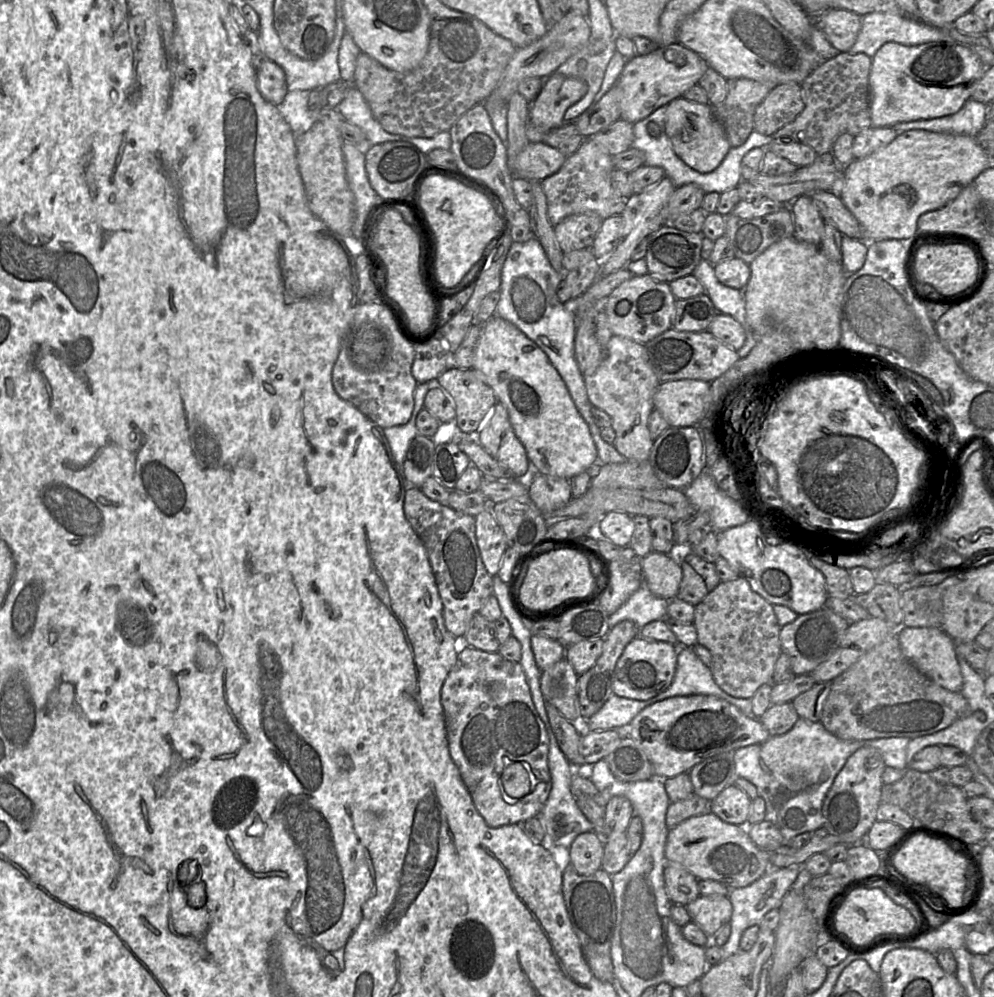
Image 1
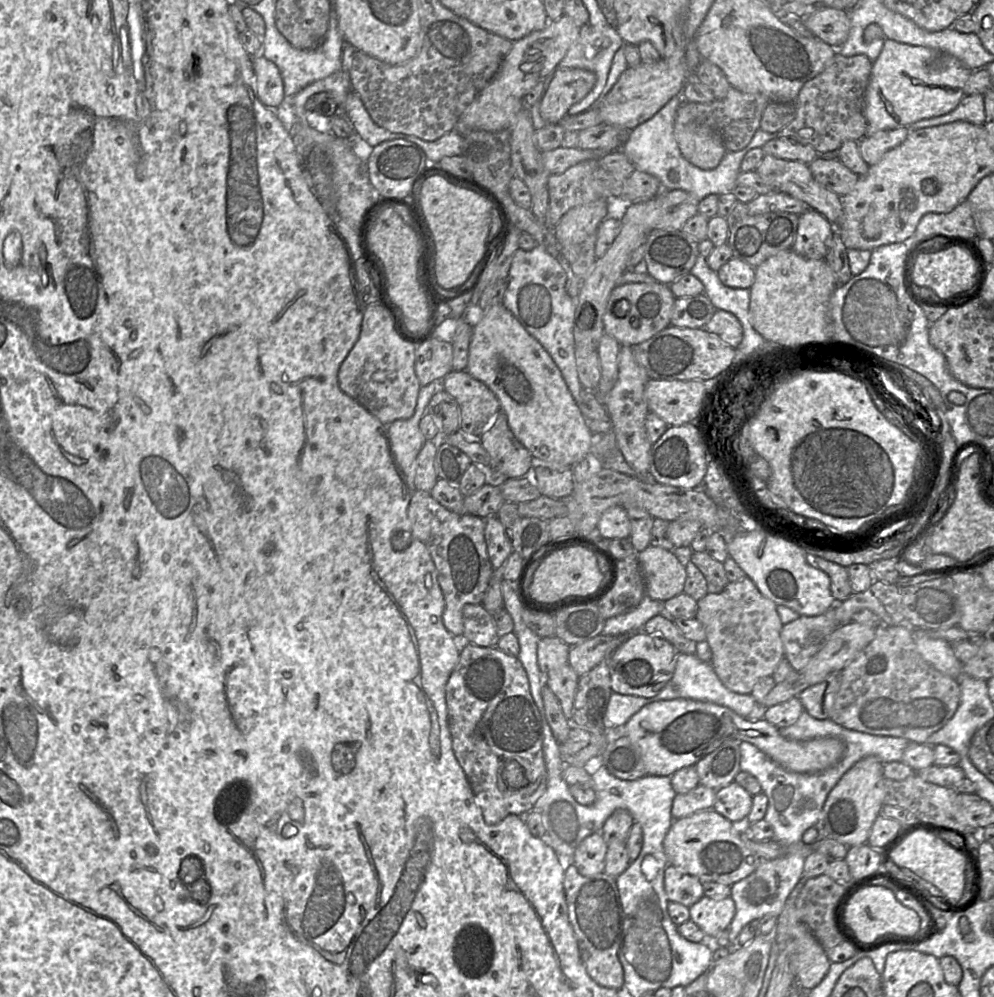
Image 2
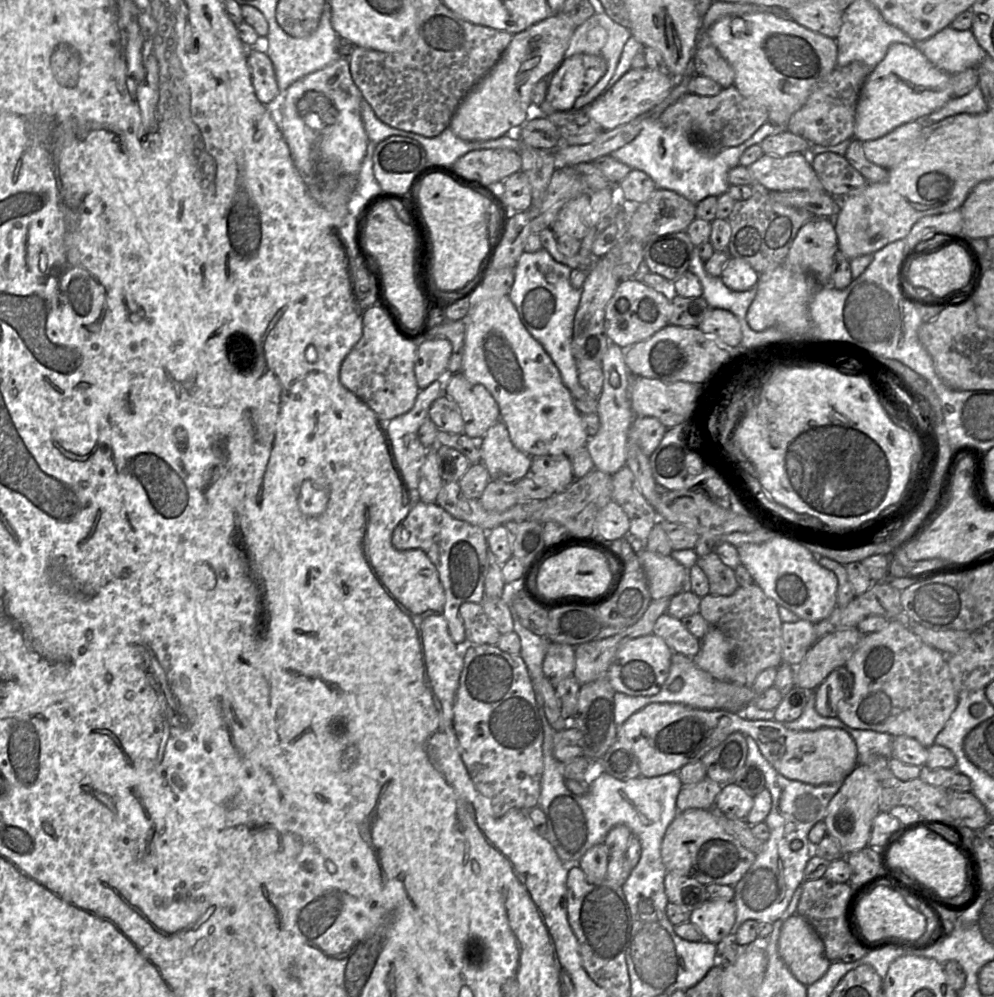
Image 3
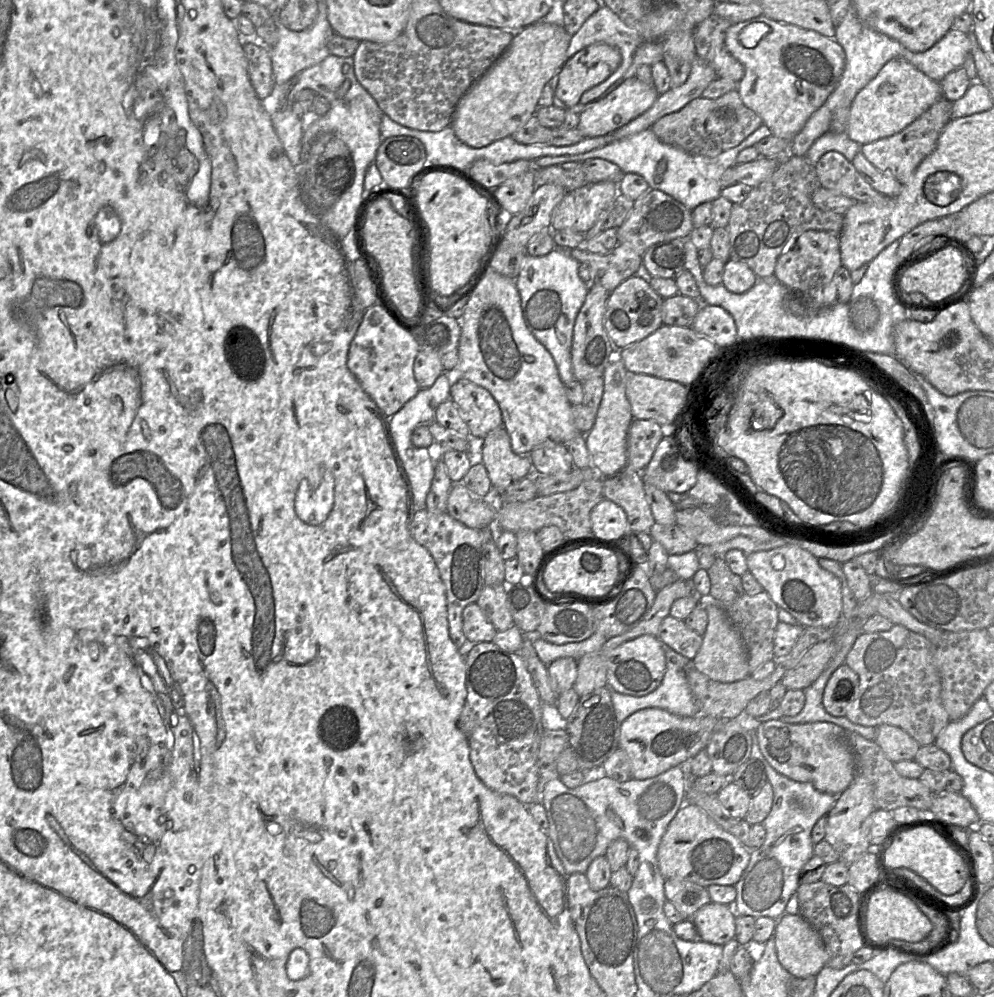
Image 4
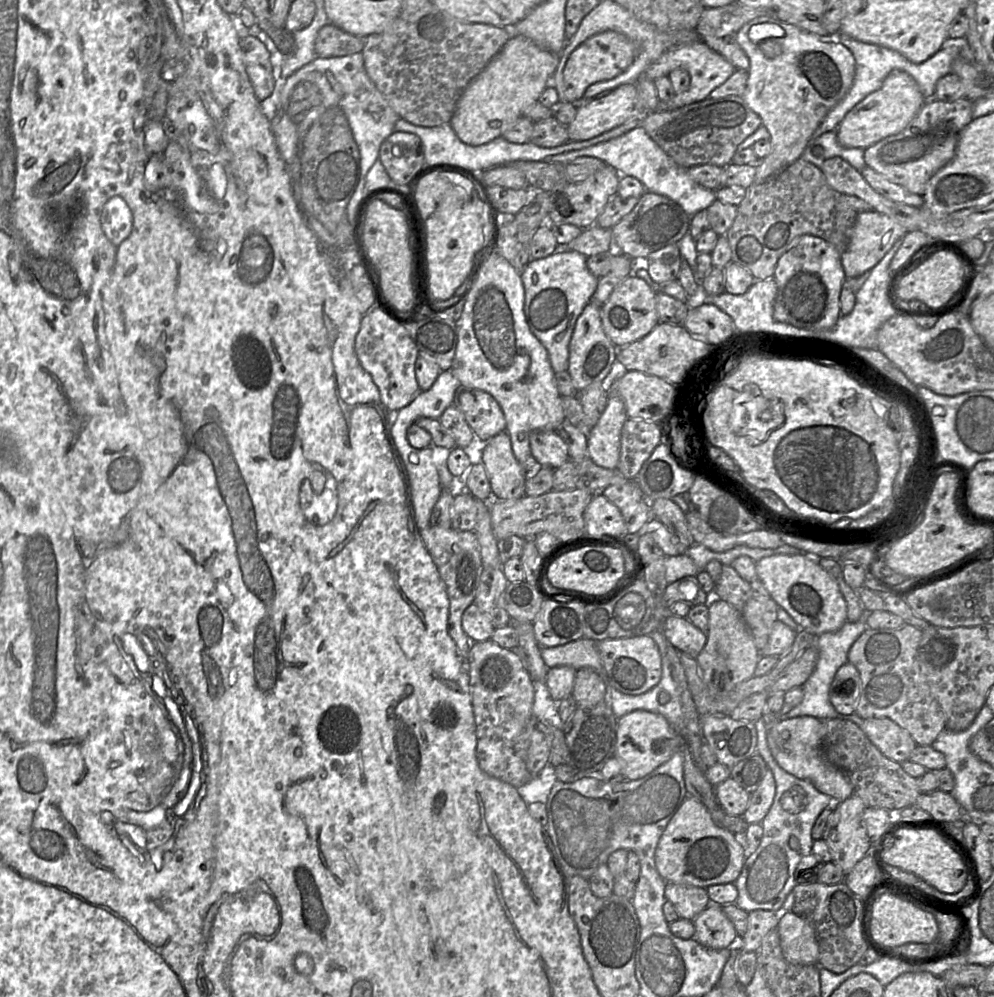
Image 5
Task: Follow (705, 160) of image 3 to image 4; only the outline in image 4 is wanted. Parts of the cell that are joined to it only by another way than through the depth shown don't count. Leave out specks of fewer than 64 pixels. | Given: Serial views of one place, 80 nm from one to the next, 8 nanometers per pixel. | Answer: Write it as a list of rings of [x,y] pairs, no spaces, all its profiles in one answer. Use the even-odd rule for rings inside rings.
[[[762,124],[737,146],[722,152],[715,157],[692,156],[672,145],[663,143],[651,128],[645,129],[624,140],[611,142],[603,147],[586,153],[564,156],[545,156],[533,162],[533,168],[544,168],[567,162],[584,162],[588,159],[600,158],[616,164],[625,174],[641,175],[650,189],[661,190],[681,202],[689,210],[704,202],[713,202],[721,195],[722,187],[719,179],[723,172],[737,165],[737,155],[745,148],[754,146],[761,139],[771,135],[770,129]]]

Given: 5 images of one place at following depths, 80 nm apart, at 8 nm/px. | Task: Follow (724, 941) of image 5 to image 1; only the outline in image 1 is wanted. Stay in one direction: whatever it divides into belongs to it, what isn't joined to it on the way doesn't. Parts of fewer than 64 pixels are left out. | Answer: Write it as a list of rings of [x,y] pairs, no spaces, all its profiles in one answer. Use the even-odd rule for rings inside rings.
[[[700,895],[685,907],[691,921],[708,937],[730,923],[733,911],[729,897],[724,895]]]

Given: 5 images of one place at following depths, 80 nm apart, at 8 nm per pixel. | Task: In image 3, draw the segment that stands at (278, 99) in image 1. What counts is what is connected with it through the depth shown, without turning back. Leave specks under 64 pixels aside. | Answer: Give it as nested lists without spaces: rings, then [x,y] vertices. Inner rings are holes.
[[[255,47],[247,48],[247,62],[255,94],[262,104],[268,104],[279,93],[273,64],[266,53]]]

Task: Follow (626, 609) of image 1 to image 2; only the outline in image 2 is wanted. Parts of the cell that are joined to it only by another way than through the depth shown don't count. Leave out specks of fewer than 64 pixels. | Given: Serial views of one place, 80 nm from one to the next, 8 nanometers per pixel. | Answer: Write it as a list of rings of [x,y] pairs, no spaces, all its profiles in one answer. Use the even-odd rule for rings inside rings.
[[[646,595],[632,611],[607,619],[602,635],[629,636],[642,630],[651,618],[660,614],[664,614],[663,602],[653,600]]]

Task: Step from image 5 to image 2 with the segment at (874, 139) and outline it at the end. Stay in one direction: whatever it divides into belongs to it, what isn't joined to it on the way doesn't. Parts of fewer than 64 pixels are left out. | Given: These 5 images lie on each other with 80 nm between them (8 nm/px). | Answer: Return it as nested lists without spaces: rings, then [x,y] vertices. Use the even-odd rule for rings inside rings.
[[[886,40],[881,54],[873,62],[864,98],[864,116],[867,122],[866,136],[880,131],[908,127],[928,118],[942,116],[954,110],[965,96],[964,86],[973,70],[956,57],[941,50],[902,44]]]

